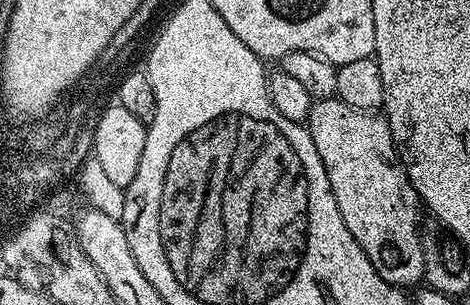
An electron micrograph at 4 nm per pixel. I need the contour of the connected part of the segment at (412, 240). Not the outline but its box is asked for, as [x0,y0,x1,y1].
[306,96,424,277]

